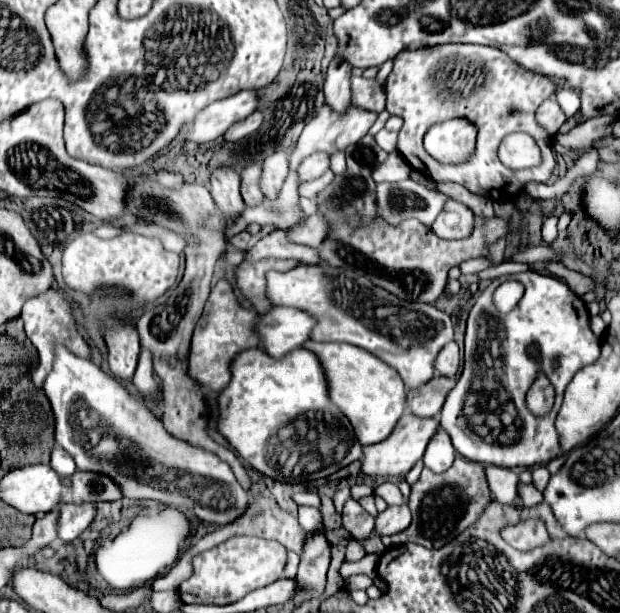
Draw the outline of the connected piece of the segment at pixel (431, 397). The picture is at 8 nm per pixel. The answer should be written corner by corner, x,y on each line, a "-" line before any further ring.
437,375
423,387
411,389
407,393
409,409
419,417
435,417
441,411
445,397
455,387
455,383
457,383
457,379
453,379
453,377

